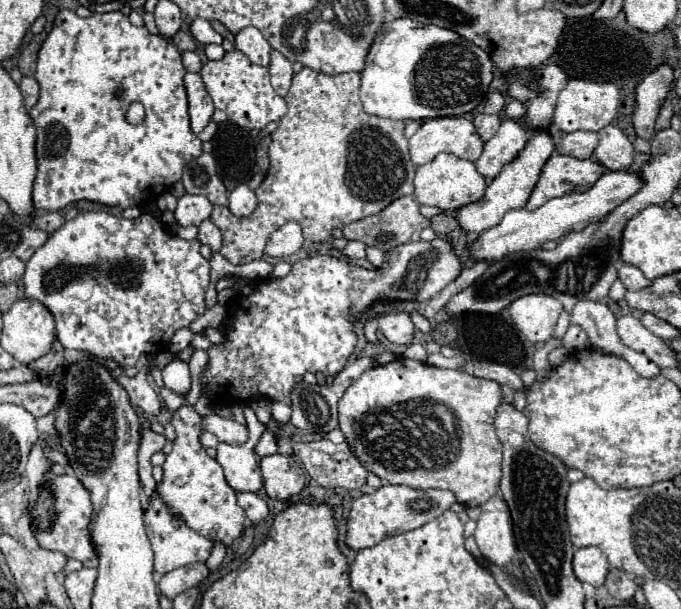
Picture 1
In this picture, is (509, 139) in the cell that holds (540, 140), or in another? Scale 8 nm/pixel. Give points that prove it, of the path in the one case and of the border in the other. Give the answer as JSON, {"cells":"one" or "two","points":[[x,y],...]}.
{"cells":"two","points":[[488,182],[496,178],[502,172],[502,168],[512,162],[526,147],[530,132]]}

